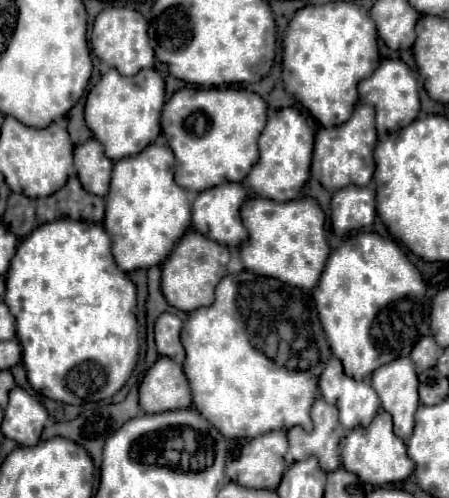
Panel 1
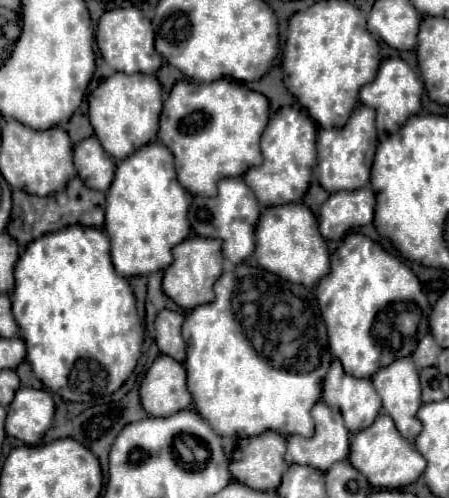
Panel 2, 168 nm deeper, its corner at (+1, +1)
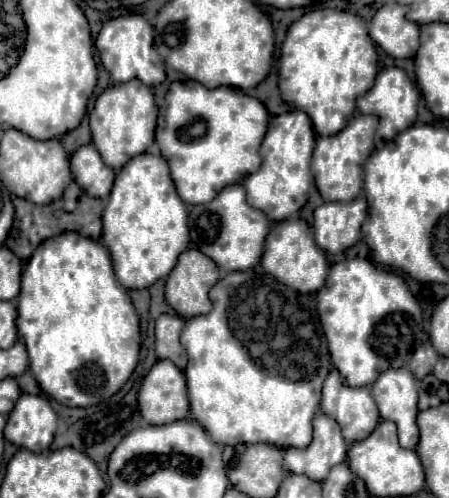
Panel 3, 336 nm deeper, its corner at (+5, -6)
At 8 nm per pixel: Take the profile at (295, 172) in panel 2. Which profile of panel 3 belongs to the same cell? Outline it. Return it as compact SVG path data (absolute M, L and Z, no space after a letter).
M289 111L275 115L259 147L263 163L257 173L245 179L245 191L251 207L263 211L271 221L281 221L299 213L307 203L307 191L313 181L311 153L315 147L315 131L305 111Z

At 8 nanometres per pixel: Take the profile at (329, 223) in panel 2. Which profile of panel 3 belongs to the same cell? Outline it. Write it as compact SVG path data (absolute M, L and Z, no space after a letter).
M361 195L349 203L323 203L315 209L315 243L329 253L341 253L361 237L367 199Z

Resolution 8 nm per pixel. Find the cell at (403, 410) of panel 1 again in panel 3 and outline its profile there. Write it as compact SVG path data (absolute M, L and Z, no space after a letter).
M387 369L371 387L371 395L383 419L397 425L399 443L405 449L415 449L419 443L419 429L415 417L417 409L417 381L409 369Z

